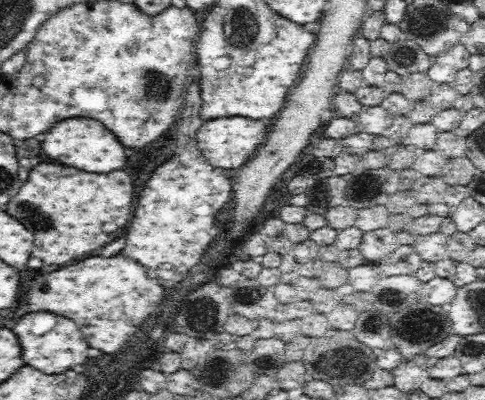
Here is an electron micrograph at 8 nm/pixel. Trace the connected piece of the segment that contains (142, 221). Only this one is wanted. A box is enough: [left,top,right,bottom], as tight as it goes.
[122,80,230,288]

